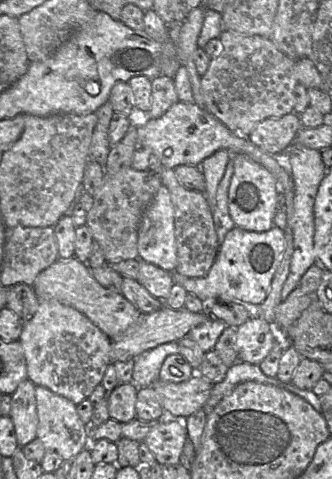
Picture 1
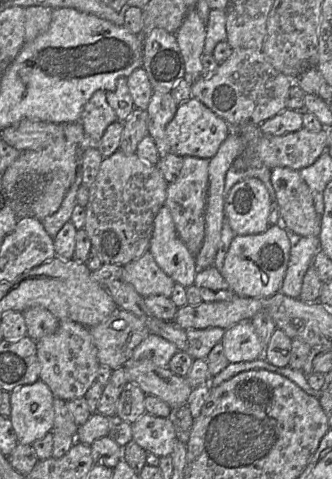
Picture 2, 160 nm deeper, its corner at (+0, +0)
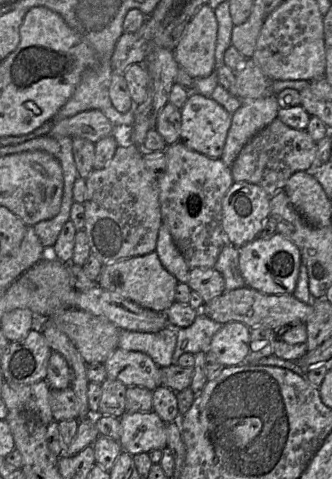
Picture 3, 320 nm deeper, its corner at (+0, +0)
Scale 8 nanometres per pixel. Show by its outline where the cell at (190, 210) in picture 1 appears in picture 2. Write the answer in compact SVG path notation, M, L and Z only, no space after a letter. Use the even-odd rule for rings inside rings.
M153 92L148 108L148 135L153 139L159 158L170 152L170 145L166 136L166 127L173 119L179 104L171 93Z

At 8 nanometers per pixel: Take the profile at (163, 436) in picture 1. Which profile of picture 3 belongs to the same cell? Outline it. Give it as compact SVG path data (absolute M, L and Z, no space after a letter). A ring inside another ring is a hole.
M125 412L120 417L119 443L127 453L136 455L167 447L166 423L151 412Z

